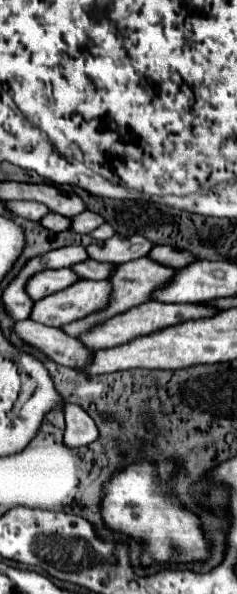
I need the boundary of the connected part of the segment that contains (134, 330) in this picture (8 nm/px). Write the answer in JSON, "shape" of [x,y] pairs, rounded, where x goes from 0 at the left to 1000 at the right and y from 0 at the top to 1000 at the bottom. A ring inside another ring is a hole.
{"shape":[[[629,507],[612,513],[561,517],[553,524],[519,527],[519,530],[494,530],[494,534],[460,537],[426,551],[401,551],[392,557],[342,564],[342,571],[350,571],[350,577],[376,588],[460,588],[460,584],[494,584],[494,581],[544,577],[544,574],[561,574],[578,567],[612,567],[629,561],[654,561],[654,557],[705,554],[705,551],[806,540],[806,537],[848,537],[848,534],[882,537],[882,534],[899,534],[916,527],[932,527],[916,517],[882,517],[865,510],[848,513],[848,510],[671,510],[671,507]]]}

